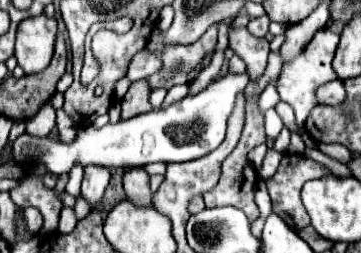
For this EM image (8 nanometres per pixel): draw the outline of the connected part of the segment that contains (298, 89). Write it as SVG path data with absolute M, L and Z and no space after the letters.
M320 28L314 38L310 40L310 44L298 54L294 56L290 62L286 62L282 66L282 72L280 72L280 78L278 78L278 94L284 102L288 102L292 108L294 108L294 114L296 114L296 120L298 124L304 124L306 116L310 114L310 110L314 106L318 106L318 98L316 98L316 90L326 84L326 82L332 82L336 80L336 72L332 70L332 58L334 58L334 50L338 46L338 34L328 30L328 28Z

